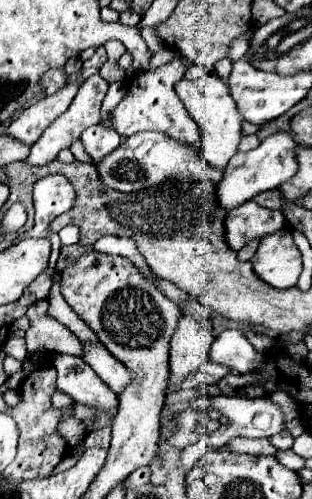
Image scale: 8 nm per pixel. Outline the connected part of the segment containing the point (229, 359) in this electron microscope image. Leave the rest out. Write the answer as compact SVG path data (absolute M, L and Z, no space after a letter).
M224 330L212 342L212 360L224 364L240 374L260 372L264 368L264 354L258 352L248 338L238 330Z

